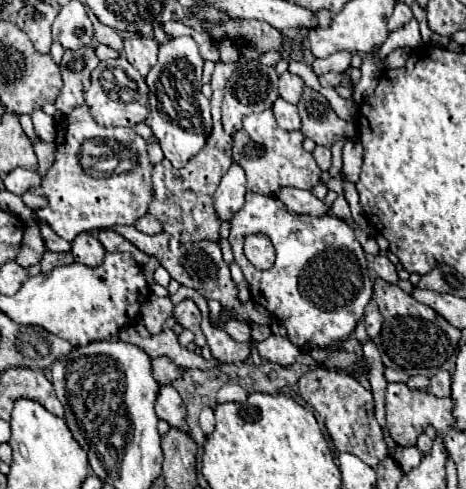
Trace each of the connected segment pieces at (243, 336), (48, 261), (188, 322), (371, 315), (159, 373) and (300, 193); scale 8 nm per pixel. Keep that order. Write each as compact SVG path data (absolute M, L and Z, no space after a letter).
M227 320L227 322L223 324L223 330L225 330L231 338L235 338L237 342L251 342L251 328L249 328L249 324L245 324L245 322Z
M45 252L41 258L41 268L43 268L43 272L51 272L55 266L63 266L63 264L71 264L71 262L73 262L73 258L67 252L61 252L61 254Z
M183 300L181 304L177 304L175 308L173 308L173 318L183 326L183 328L187 328L187 330L191 330L193 334L195 334L195 344L197 346L205 346L207 344L207 340L205 340L205 336L203 336L203 332L201 332L201 312L199 312L199 308L197 308L197 304L193 302L193 300Z
M367 310L367 312L365 312L367 334L369 334L371 338L379 336L381 332L381 322L383 322L383 316L379 314L379 310Z
M153 358L153 374L159 384L171 384L179 378L179 368L169 358Z
M281 188L277 192L277 198L291 210L297 214L311 214L311 216L319 216L319 214L327 214L329 208L315 198L309 190L299 190L299 188Z

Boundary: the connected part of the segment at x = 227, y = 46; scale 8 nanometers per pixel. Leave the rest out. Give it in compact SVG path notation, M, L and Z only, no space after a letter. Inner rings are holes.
M225 38L220 42L220 60L223 62L237 62L241 56L235 40Z

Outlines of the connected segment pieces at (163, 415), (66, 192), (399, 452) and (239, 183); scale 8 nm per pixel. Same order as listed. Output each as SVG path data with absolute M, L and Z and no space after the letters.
M161 386L159 398L157 398L157 404L155 404L155 412L171 428L177 428L177 430L185 428L187 410L185 410L185 404L183 404L179 392L173 386Z
M79 106L63 120L63 122L59 122L57 124L57 138L55 138L55 146L57 146L57 156L55 156L55 162L53 162L53 166L49 168L49 172L45 174L45 180L43 180L43 184L39 186L39 188L35 188L33 192L39 192L39 194L43 194L43 196L47 196L47 200L49 200L49 206L47 208L43 208L43 210L39 210L37 214L39 214L39 218L43 218L43 222L47 222L51 228L53 228L53 232L55 234L59 234L61 238L65 238L65 240L73 240L77 234L81 234L83 230L85 232L91 232L91 230L97 230L97 228L113 228L113 226L135 226L137 224L137 220L141 218L141 216L145 216L145 212L149 210L149 204L151 204L151 200L153 200L153 190L151 188L145 188L145 170L153 170L153 164L151 164L151 160L149 160L149 154L147 154L147 144L145 144L145 140L133 130L133 128L117 128L117 136L113 136L111 132L109 132L109 136L111 136L111 140L115 138L115 142L119 144L119 150L121 152L125 152L125 150L129 150L131 148L131 164L135 164L135 166L131 166L131 172L123 172L123 174L117 174L115 170L113 172L95 172L95 174L89 174L87 170L83 170L83 166L81 166L81 162L79 162L79 158L81 158L81 144L85 142L85 140L99 140L101 138L101 132L95 132L93 128L95 126L85 126L85 124L77 124L77 122L83 122L83 120L77 120L81 114L89 114L87 110L81 110Z
M397 446L397 448L395 448L395 452L393 452L393 458L395 458L395 462L397 462L405 472L409 472L409 470L413 470L415 466L419 466L419 464L421 464L423 454L421 454L415 446L411 446L411 448Z
M233 162L231 168L223 174L221 184L215 192L215 208L221 220L231 220L233 214L243 206L247 192L245 184L245 170L237 162Z

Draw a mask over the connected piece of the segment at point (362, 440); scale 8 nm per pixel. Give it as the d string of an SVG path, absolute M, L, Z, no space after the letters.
M317 368L303 374L297 386L303 400L309 406L313 406L313 410L323 418L327 432L339 452L355 454L369 466L375 466L389 454L385 438L383 438L383 430L379 428L373 416L373 396L355 378L347 378L343 374Z

